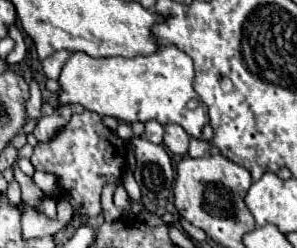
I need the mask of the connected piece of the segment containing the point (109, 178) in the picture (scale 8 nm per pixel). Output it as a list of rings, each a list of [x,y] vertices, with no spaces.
[[[84,110],[82,114],[74,114],[70,118],[70,122],[48,142],[38,142],[34,148],[34,154],[30,158],[32,166],[40,172],[46,174],[54,174],[56,176],[56,186],[58,186],[58,198],[56,200],[68,200],[70,206],[74,208],[74,214],[80,214],[82,218],[94,218],[102,212],[100,208],[100,192],[106,184],[118,184],[122,178],[122,168],[116,164],[116,150],[112,148],[112,144],[116,144],[116,132],[110,132],[110,128],[106,128],[106,124],[102,122],[102,116]]]

